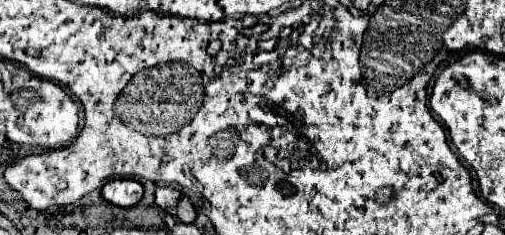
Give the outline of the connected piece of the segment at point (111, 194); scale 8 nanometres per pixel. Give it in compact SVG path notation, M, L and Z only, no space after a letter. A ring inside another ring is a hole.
M114 179L102 187L102 197L118 207L134 207L142 201L144 187L134 179Z

